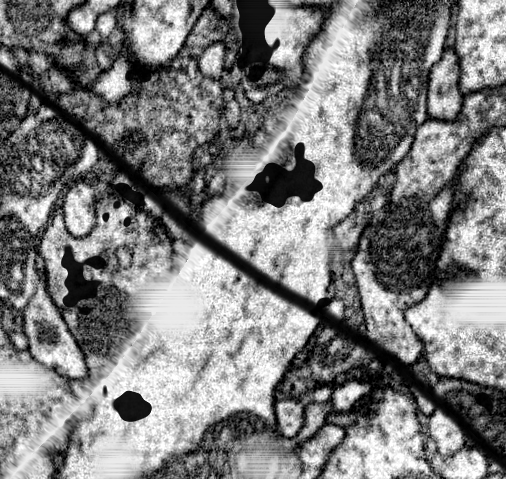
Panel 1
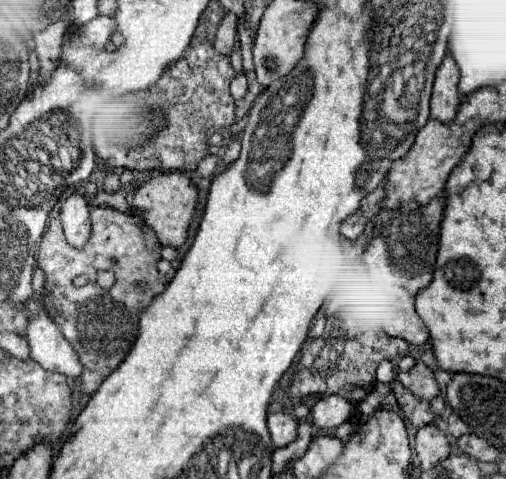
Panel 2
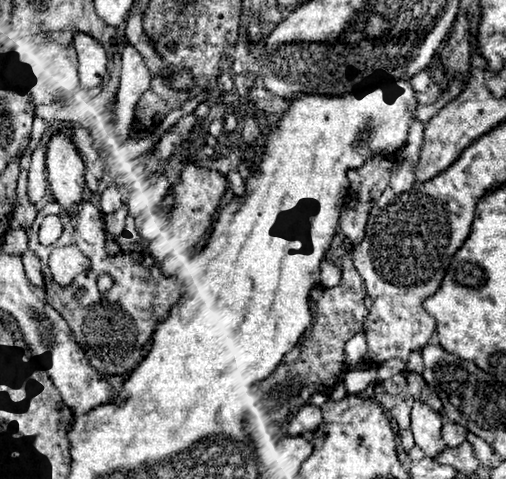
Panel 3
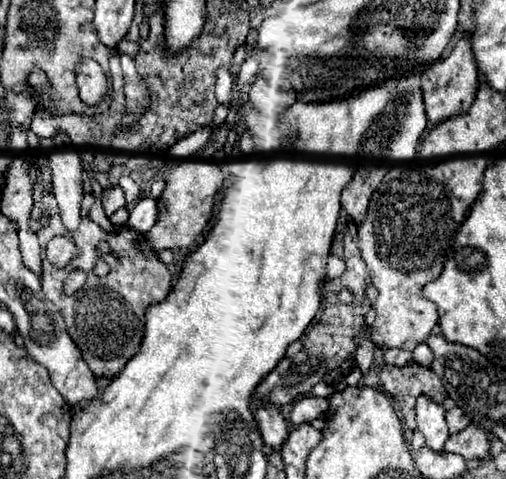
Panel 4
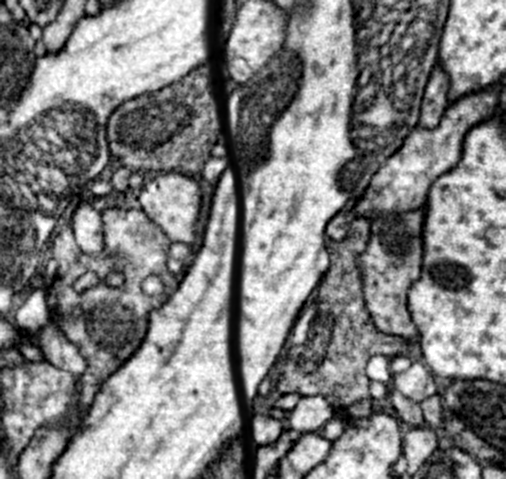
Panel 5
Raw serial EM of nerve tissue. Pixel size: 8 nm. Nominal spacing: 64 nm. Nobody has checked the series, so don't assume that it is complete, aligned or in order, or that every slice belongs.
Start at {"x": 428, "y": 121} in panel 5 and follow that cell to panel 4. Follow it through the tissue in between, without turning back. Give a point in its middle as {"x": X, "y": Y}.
{"x": 450, "y": 89}

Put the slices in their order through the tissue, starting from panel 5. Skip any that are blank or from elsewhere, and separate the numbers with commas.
5, 2, 1, 4, 3

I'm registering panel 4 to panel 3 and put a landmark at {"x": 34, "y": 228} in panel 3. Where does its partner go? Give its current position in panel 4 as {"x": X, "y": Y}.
{"x": 30, "y": 213}

